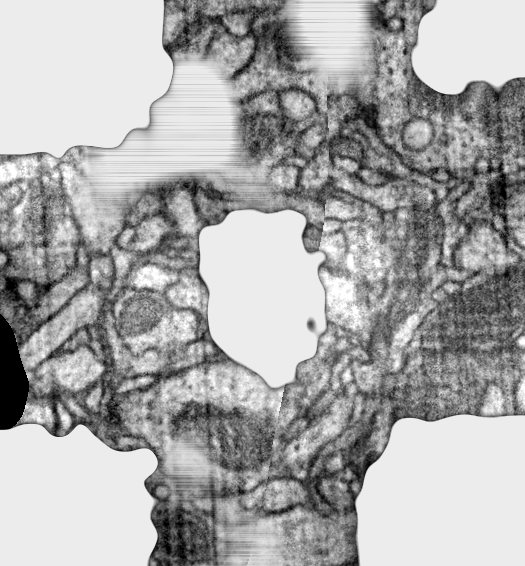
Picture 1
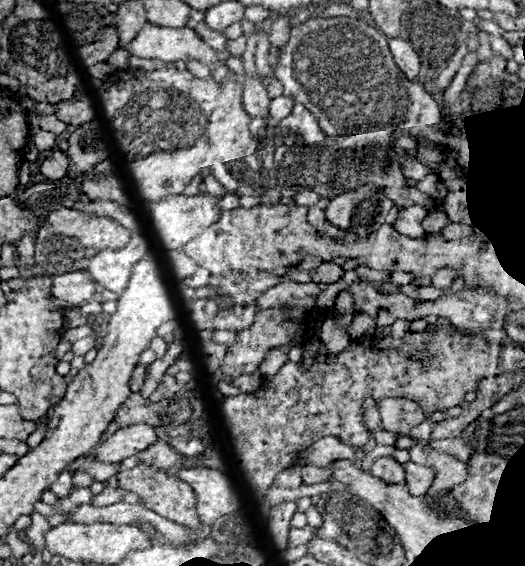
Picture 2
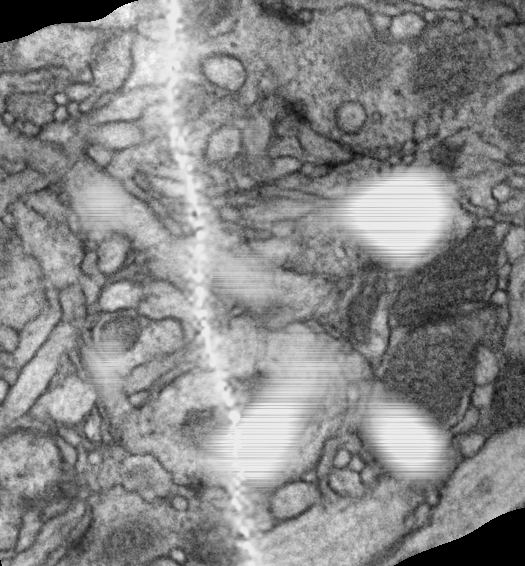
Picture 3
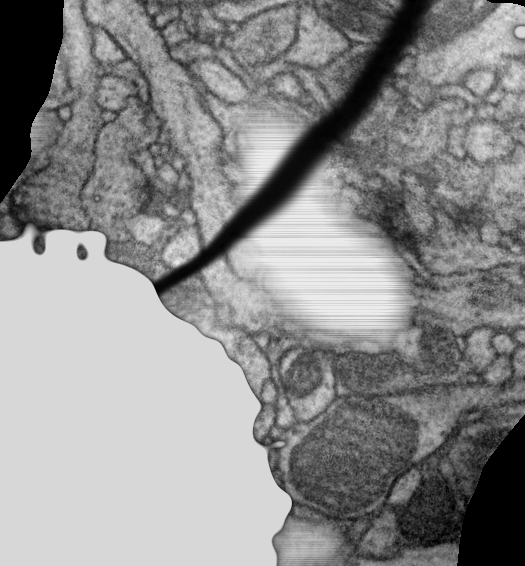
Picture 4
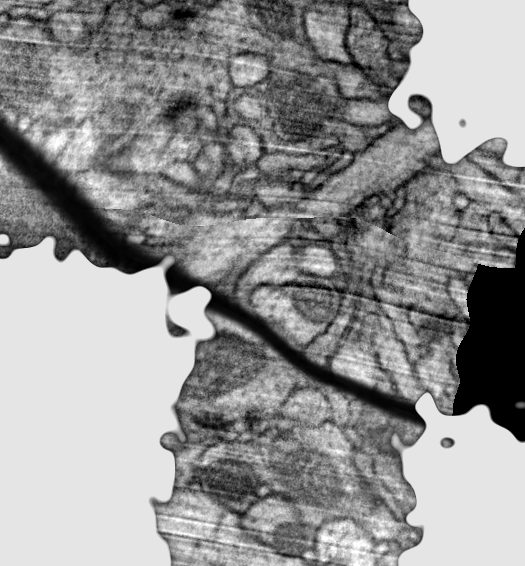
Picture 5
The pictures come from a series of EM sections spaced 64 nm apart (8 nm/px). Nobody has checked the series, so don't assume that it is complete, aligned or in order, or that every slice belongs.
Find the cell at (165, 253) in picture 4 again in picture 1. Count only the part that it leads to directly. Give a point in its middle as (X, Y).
(191, 293)

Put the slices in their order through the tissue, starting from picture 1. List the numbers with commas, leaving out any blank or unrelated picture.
1, 3, 5, 2, 4

